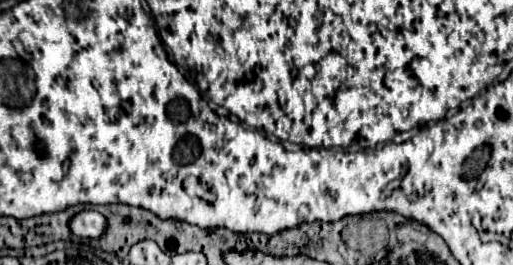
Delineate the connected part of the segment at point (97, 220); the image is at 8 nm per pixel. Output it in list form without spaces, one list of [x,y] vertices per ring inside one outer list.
[[[81,211],[77,213],[71,223],[69,223],[71,231],[79,237],[99,237],[105,231],[105,219],[101,213],[97,211]]]

